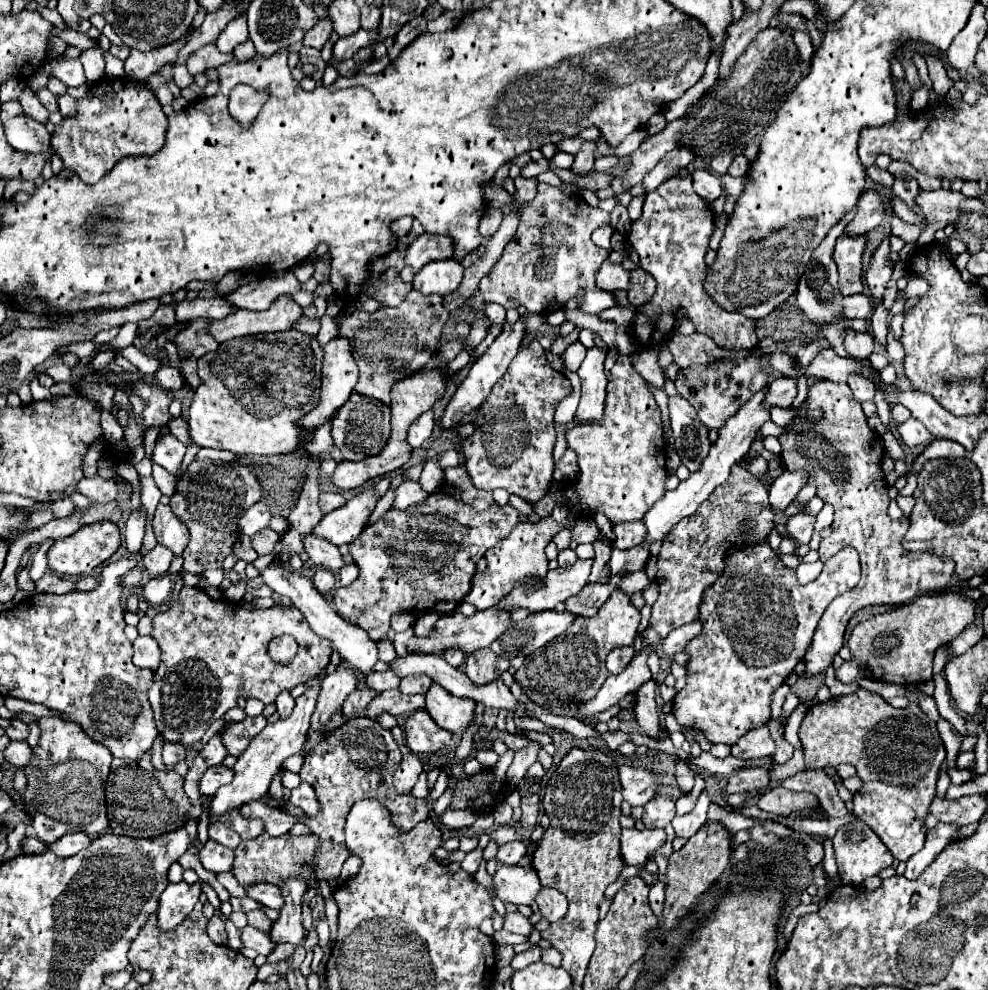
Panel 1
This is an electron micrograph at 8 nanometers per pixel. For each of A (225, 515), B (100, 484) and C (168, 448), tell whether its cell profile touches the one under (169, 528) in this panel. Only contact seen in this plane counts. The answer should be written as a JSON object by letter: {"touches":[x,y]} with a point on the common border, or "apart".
{"A":{"touches":[184,525]},"B":"apart","C":"apart"}

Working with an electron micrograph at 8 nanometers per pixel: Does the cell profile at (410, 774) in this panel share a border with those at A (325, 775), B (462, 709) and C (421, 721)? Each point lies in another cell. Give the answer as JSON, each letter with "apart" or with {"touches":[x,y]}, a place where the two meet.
{"A":{"touches":[398,766]},"B":"apart","C":{"touches":[408,746]}}

